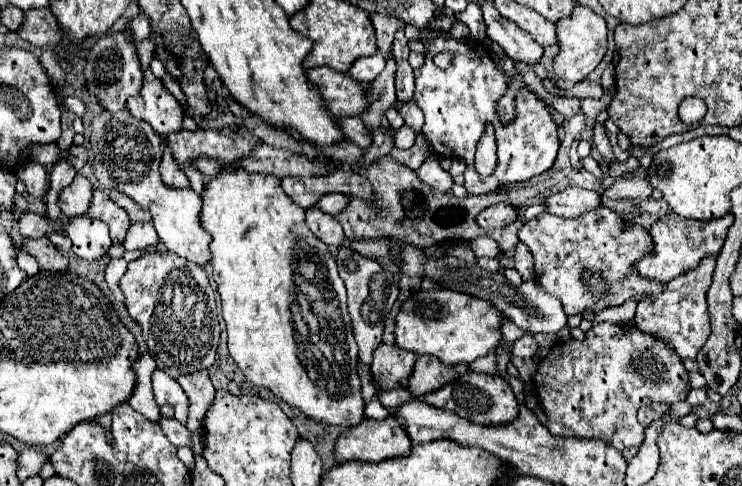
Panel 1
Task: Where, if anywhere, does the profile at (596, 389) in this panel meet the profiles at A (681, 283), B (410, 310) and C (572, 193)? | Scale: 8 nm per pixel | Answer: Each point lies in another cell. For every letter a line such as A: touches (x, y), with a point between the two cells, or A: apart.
A: touches (659, 336)
B: apart
C: apart

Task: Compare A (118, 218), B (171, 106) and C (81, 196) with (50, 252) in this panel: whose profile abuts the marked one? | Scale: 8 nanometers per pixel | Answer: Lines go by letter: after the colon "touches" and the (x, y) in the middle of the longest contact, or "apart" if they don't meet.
A: apart
B: apart
C: apart

